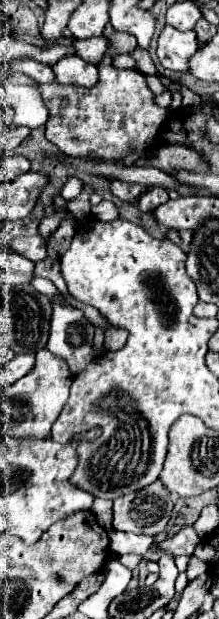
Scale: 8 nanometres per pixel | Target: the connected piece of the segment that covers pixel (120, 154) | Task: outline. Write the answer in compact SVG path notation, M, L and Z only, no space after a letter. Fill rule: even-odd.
M111 25L105 27L103 37L109 41L109 49L107 49L105 57L101 59L101 63L97 65L99 81L93 87L85 89L85 87L77 87L77 85L47 83L47 85L39 85L39 91L41 91L41 97L47 105L47 109L49 109L49 121L45 125L47 127L47 133L45 133L47 141L51 141L55 147L59 147L59 151L65 155L95 155L103 161L117 161L117 159L123 159L129 149L145 151L153 143L153 139L157 137L161 125L165 125L169 111L155 105L153 93L147 87L145 77L139 71L113 67L113 57L123 55L127 51L133 51L137 47L137 39L131 33L115 31Z

